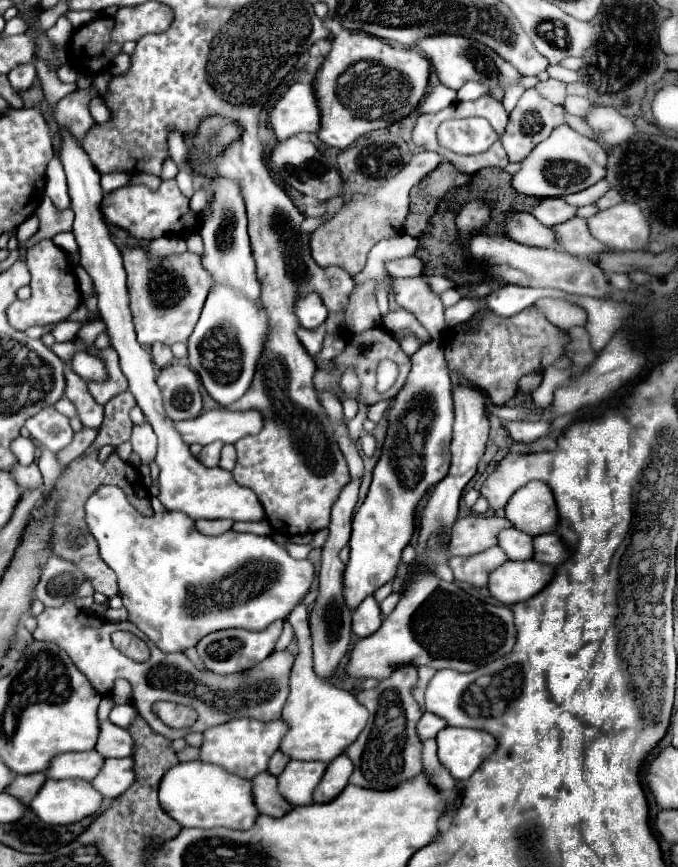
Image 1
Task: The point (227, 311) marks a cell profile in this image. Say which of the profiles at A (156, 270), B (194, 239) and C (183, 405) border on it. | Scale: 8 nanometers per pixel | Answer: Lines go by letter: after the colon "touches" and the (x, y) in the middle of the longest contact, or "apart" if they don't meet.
A: touches (206, 297)
B: touches (202, 240)
C: touches (195, 373)

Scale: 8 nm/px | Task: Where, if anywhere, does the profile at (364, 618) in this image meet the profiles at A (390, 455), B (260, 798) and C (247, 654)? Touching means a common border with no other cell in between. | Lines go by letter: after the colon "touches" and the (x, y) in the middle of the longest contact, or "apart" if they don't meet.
A: touches (362, 601)
B: apart
C: apart

